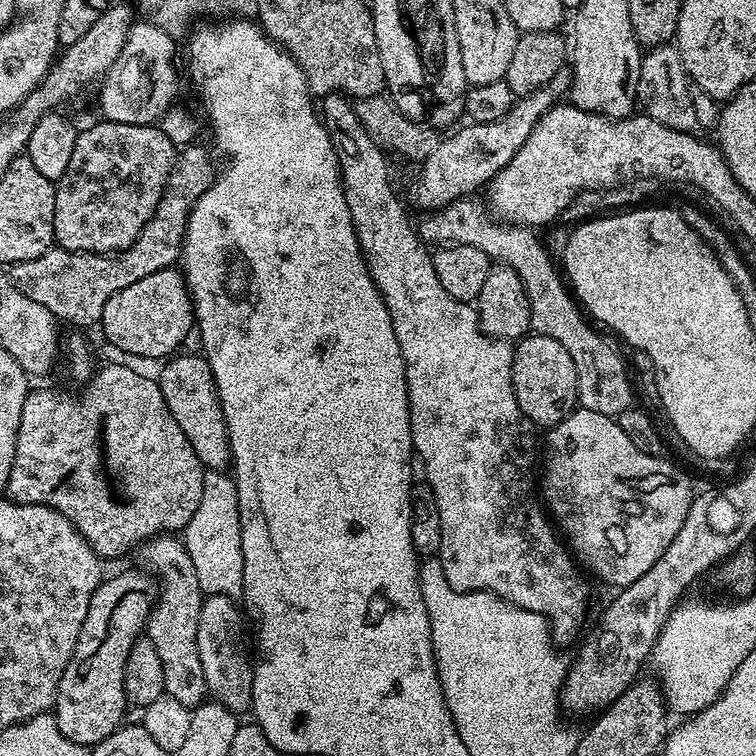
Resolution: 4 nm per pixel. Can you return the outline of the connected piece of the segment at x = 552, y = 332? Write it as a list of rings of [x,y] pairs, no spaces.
[[[465,198],[447,204],[445,208],[429,211],[425,215],[428,217],[418,224],[420,239],[432,246],[478,246],[478,250],[486,253],[489,260],[513,268],[518,278],[522,278],[524,289],[528,292],[532,328],[541,336],[549,336],[562,342],[562,346],[566,346],[566,351],[570,353],[570,358],[574,358],[574,370],[578,374],[579,407],[594,410],[594,414],[619,418],[634,404],[634,380],[633,377],[632,380],[628,377],[630,368],[626,363],[626,356],[607,340],[609,337],[603,331],[595,332],[591,328],[593,325],[586,319],[581,305],[562,279],[557,261],[556,264],[552,261],[543,242],[532,233],[535,231],[528,226],[497,222],[481,201],[480,204],[476,198]]]

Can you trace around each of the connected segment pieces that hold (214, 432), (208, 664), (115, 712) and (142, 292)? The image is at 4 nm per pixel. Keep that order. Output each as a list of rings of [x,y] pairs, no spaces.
[[[173,355],[163,365],[165,368],[161,370],[160,376],[158,375],[162,398],[166,398],[166,406],[170,406],[170,414],[174,414],[174,422],[182,426],[182,434],[186,434],[186,442],[194,446],[194,454],[198,454],[205,469],[227,469],[232,464],[232,447],[230,434],[226,430],[226,418],[222,414],[222,406],[216,393],[214,374],[203,355],[180,355]]]
[[[204,597],[204,605],[198,618],[198,658],[202,661],[202,674],[206,674],[206,686],[211,699],[237,714],[247,713],[252,707],[256,673],[250,632],[249,629],[248,632],[244,629],[244,624],[246,625],[245,613],[233,597]]]
[[[147,571],[120,572],[117,576],[101,579],[100,585],[94,590],[90,598],[90,610],[86,610],[86,622],[82,622],[82,634],[78,634],[78,642],[74,646],[74,654],[62,670],[62,678],[56,684],[56,703],[54,715],[58,722],[58,730],[70,742],[78,742],[91,746],[102,742],[116,729],[125,723],[124,708],[129,707],[124,693],[124,667],[126,658],[134,646],[134,642],[141,639],[142,633],[148,627],[148,618],[158,599],[158,584]]]
[[[163,268],[126,286],[126,290],[118,290],[106,302],[98,328],[118,351],[128,356],[160,361],[171,357],[179,349],[176,347],[194,332],[194,305],[183,271]]]

